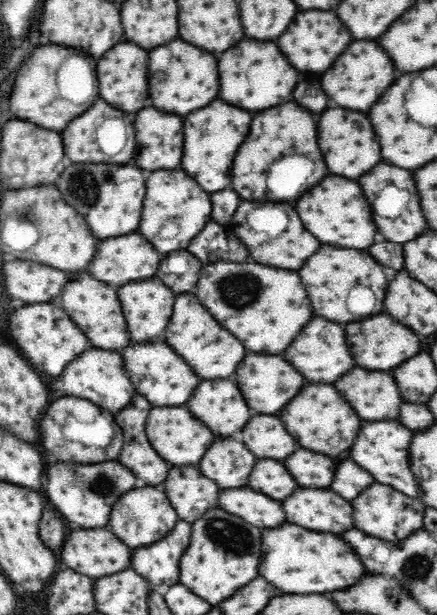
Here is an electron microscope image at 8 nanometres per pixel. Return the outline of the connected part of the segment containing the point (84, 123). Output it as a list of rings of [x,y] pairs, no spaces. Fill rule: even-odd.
[[[98,99],[96,103],[90,106],[90,109],[86,110],[84,115],[76,117],[76,121],[72,121],[66,129],[64,129],[64,147],[66,147],[66,153],[68,153],[68,159],[72,161],[88,161],[88,163],[96,163],[96,161],[108,161],[108,163],[128,163],[132,159],[132,153],[134,153],[134,147],[136,147],[136,139],[134,139],[134,121],[130,119],[130,115],[126,111],[120,111],[110,103],[106,103],[104,99]],[[108,119],[124,119],[126,123],[126,133],[128,133],[128,143],[126,147],[122,147],[116,155],[106,155],[104,151],[100,151],[100,143],[98,143],[98,129],[102,127],[102,123],[106,123]]]

